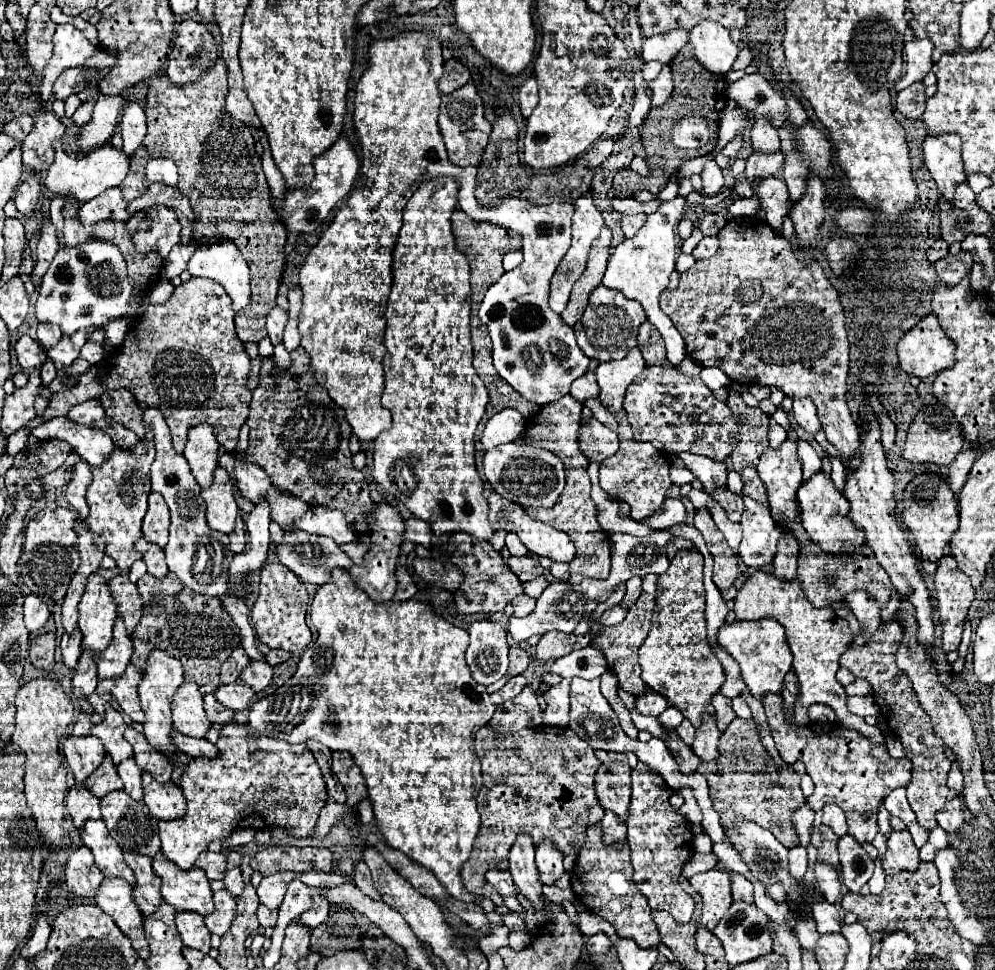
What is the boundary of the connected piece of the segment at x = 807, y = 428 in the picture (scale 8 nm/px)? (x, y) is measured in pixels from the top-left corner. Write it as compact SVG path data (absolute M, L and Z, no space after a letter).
M795 399L793 401L793 415L795 415L797 425L805 433L815 435L821 429L819 419L817 419L817 413L815 413L815 405L813 405L811 399Z

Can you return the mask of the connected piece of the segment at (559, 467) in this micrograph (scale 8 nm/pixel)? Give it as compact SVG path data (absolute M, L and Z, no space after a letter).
M497 445L483 455L483 471L493 491L521 507L551 507L565 487L565 469L557 455L531 445Z

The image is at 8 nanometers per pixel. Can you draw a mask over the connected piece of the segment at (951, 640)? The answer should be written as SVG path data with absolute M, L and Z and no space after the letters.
M945 555L937 563L935 571L935 589L937 589L937 611L943 627L943 651L955 651L961 643L963 625L967 611L975 599L971 579L957 569L957 563L951 555Z

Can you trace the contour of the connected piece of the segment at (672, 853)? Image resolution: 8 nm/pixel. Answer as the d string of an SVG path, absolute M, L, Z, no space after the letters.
M637 763L633 769L633 791L631 791L631 807L627 817L627 843L631 849L631 865L633 865L633 881L637 889L647 897L651 909L663 909L673 915L675 921L687 923L695 911L695 901L687 895L679 885L679 875L683 865L689 861L693 853L693 833L689 821L677 813L675 807L669 805L671 789L663 781L663 777L649 769L645 763Z

